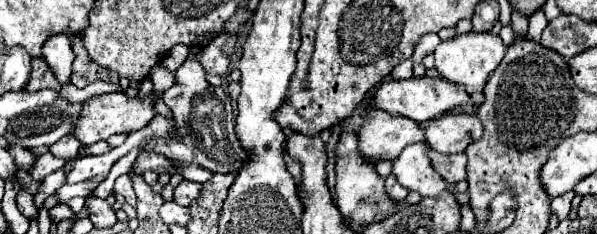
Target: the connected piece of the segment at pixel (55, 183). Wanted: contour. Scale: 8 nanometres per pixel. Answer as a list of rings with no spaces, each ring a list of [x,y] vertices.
[[[64,169],[50,173],[50,175],[48,175],[48,177],[42,181],[40,193],[38,193],[38,195],[34,195],[36,205],[38,205],[38,207],[42,207],[42,201],[44,201],[46,197],[50,197],[52,193],[56,193],[56,191],[58,191],[58,189],[60,189],[64,183],[66,183],[66,173],[64,173]]]

